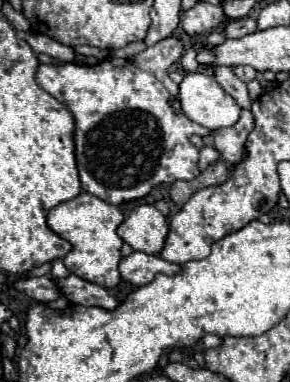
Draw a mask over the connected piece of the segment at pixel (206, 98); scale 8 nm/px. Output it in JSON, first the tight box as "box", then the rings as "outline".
{"box":[179,72,241,130],"outline":[[[205,72],[185,74],[179,84],[179,100],[187,118],[209,130],[233,126],[241,114],[237,102]]]}

